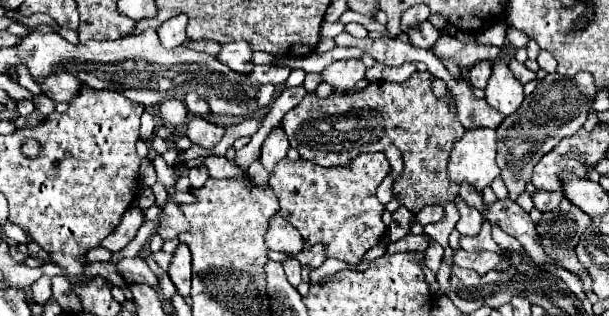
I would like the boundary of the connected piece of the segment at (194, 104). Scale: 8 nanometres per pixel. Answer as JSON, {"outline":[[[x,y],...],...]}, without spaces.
{"outline":[[[187,93],[184,101],[187,109],[195,115],[207,115],[209,113],[207,98],[200,97],[196,93]]]}

